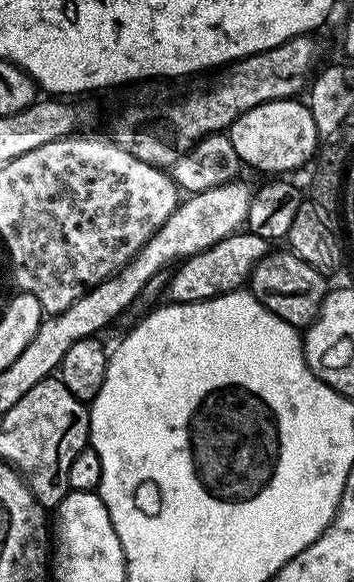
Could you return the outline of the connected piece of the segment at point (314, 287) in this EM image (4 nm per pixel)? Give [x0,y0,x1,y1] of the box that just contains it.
[249,249,328,328]

